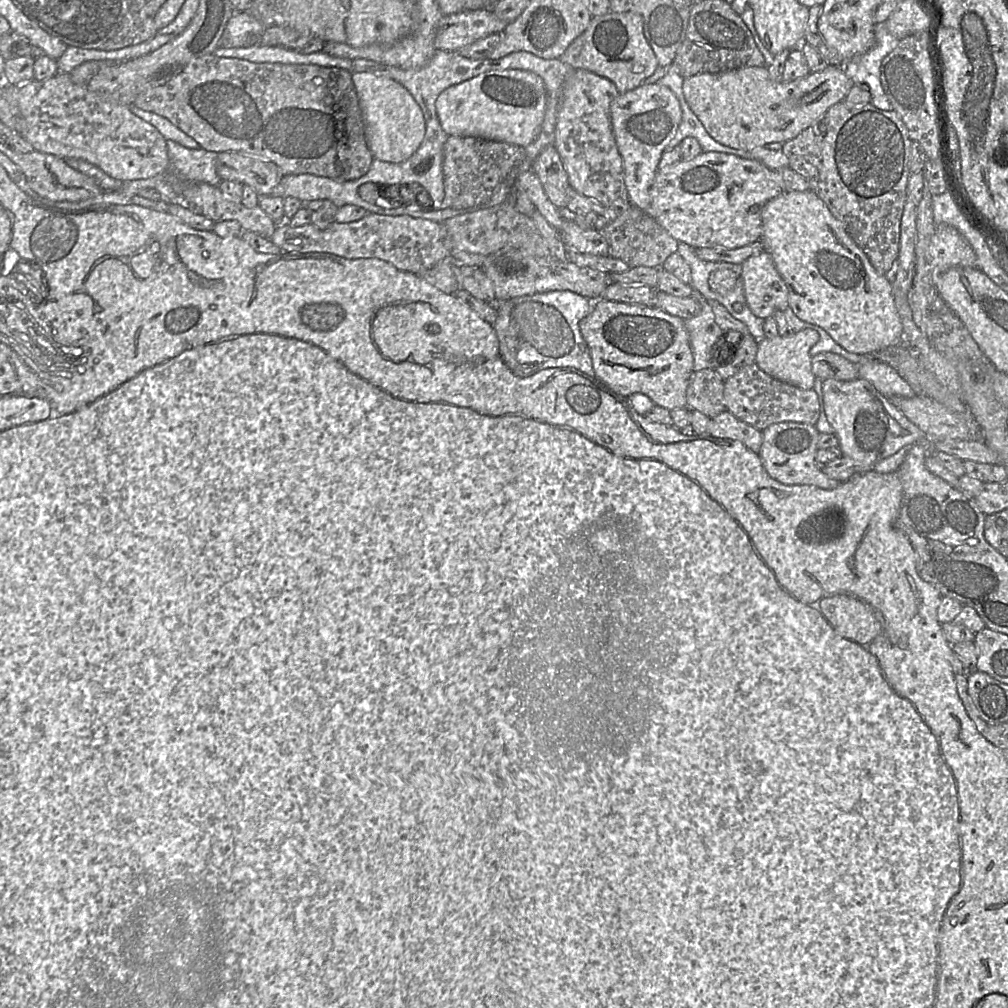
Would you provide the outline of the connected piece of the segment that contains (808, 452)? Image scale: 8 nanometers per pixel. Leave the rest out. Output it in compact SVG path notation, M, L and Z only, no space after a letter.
M779 422L768 426L762 433L763 441L758 454L763 467L771 478L786 485L809 485L822 489L834 489L840 484L839 481L829 478L816 465L815 457L820 433L814 425L798 422Z

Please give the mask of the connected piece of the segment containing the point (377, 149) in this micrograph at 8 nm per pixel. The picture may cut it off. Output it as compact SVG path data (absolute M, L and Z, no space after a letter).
M369 72L352 74L364 120L365 137L375 159L390 163L406 160L421 144L426 123L420 107L399 82Z

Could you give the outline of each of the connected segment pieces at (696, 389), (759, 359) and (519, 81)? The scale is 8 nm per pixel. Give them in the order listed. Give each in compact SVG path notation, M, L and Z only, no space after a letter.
M715 369L693 371L687 388L687 408L711 419L726 410L724 380Z
M804 329L787 337L764 338L758 343L755 364L775 379L803 390L813 389L816 376L812 371L810 350L819 338L819 333L813 329Z
M491 70L446 88L436 100L436 114L448 136L475 137L526 147L541 130L546 94L544 81L534 72Z

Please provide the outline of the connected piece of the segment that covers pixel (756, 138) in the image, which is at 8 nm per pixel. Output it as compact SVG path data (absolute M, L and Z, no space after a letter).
M829 66L792 82L772 81L767 68L745 67L719 74L701 73L684 79L682 89L688 106L716 142L745 151L765 147L771 142L785 143L813 125L830 107L844 101L854 85L843 66Z

